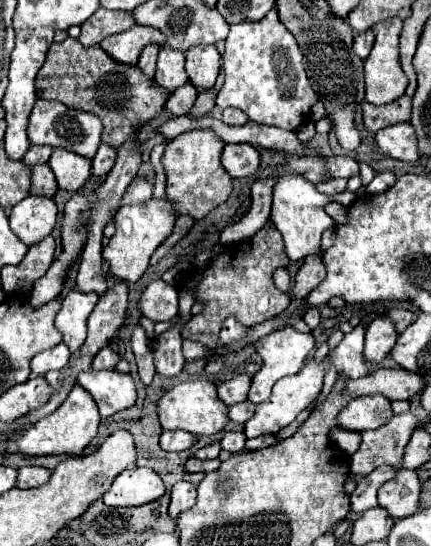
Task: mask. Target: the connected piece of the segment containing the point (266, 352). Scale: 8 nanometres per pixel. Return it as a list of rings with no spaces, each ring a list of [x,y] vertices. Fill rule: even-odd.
[[[283,327],[283,329],[271,331],[263,339],[255,339],[249,345],[255,347],[257,355],[263,361],[263,369],[252,377],[251,387],[249,389],[249,401],[261,403],[261,401],[265,401],[271,395],[271,387],[275,385],[275,381],[279,381],[285,375],[293,375],[293,373],[301,371],[305,359],[309,357],[309,353],[311,353],[311,349],[315,345],[315,339],[313,339],[311,333],[301,333],[301,331],[293,329],[293,327]]]

